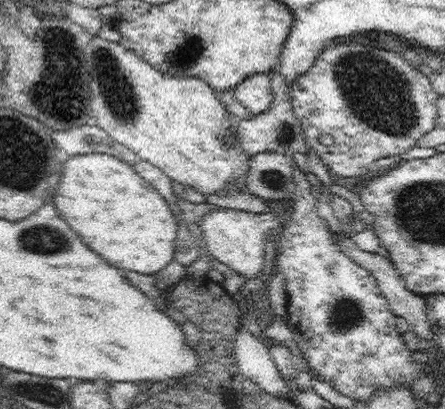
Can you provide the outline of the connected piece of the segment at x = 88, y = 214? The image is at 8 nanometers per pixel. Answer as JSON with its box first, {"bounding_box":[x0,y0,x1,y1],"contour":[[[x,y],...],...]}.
{"bounding_box":[55,153,179,275],"contour":[[[105,153],[73,156],[65,162],[55,204],[83,242],[117,268],[153,275],[176,256],[179,222],[163,196],[129,162]]]}

